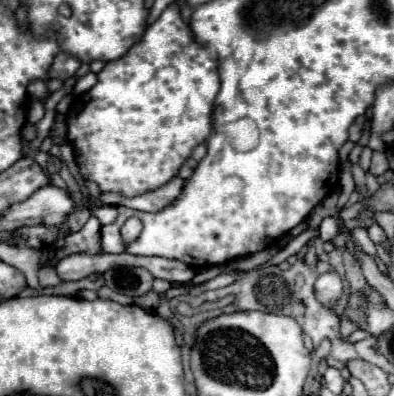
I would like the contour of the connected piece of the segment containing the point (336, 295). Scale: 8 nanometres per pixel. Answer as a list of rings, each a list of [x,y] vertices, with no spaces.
[[[335,270],[321,274],[315,282],[315,296],[319,300],[319,304],[327,310],[333,310],[335,304],[341,300],[343,296],[343,282],[339,278],[339,274]]]

